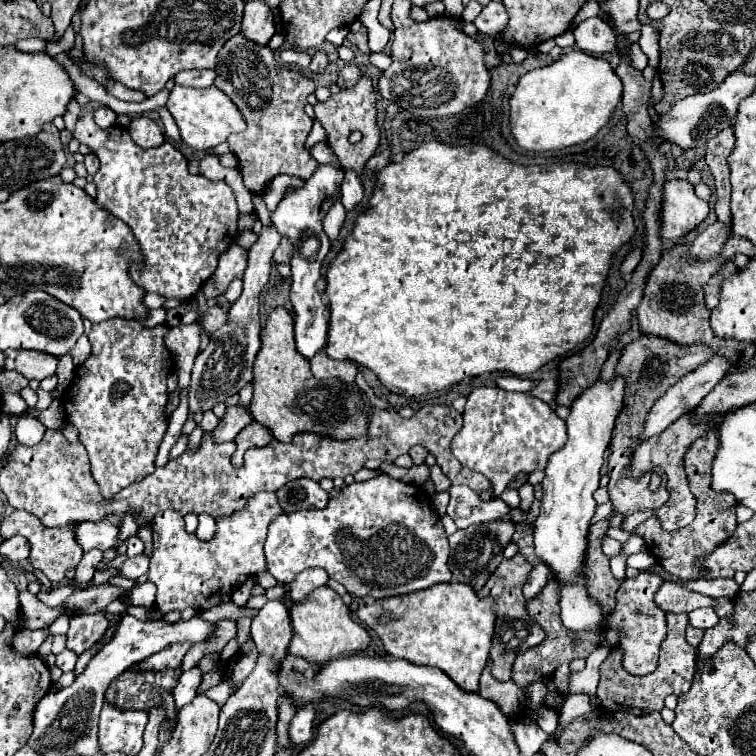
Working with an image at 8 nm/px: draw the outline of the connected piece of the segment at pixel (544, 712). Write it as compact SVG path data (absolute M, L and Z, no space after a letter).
M541 706L538 709L536 723L548 734L553 734L558 726L559 715L554 710L545 707L546 706Z

